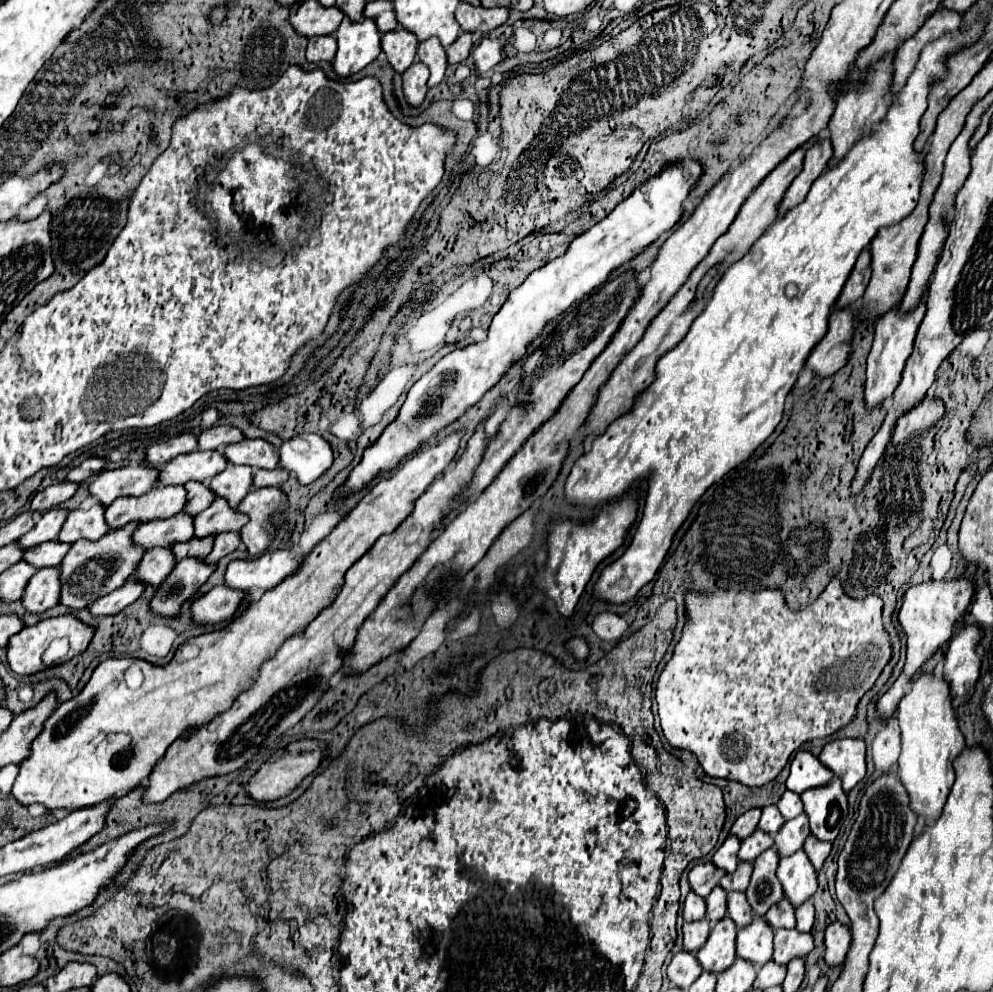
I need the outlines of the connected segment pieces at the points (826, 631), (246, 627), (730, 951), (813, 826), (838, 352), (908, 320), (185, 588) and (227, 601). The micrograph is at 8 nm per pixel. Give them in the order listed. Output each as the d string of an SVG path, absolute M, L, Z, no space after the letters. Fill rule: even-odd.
M832 580L814 604L810 604L808 608L802 608L798 612L788 610L782 600L782 592L776 592L776 590L774 592L772 590L764 590L764 592L722 592L722 590L718 590L708 598L704 598L702 594L686 594L686 606L688 606L688 624L684 626L684 634L682 634L680 642L676 644L672 660L666 664L666 668L660 674L658 684L656 684L656 702L660 708L662 730L672 746L694 752L706 774L710 774L714 778L736 780L746 786L764 786L766 782L774 780L778 776L778 772L784 768L784 764L788 762L790 754L800 744L804 744L806 740L830 736L838 728L848 724L856 714L858 700L874 686L876 678L880 676L882 668L886 666L886 662L890 660L890 654L892 654L888 634L884 632L884 626L882 626L880 596L868 596L864 600L848 598L842 592L842 586L838 580Z
M452 434L440 440L436 446L426 446L424 450L418 450L414 456L404 460L398 472L394 472L390 478L380 480L358 502L358 506L350 510L350 514L314 546L294 576L284 578L276 588L264 592L260 600L250 602L246 610L228 626L186 640L182 646L178 646L174 658L166 666L154 666L140 658L110 658L98 664L84 690L68 702L62 702L46 720L42 734L32 742L30 758L20 764L20 774L14 782L12 796L26 806L42 802L48 810L84 808L114 796L126 796L142 782L146 784L154 766L162 760L174 738L182 736L190 726L202 726L222 710L230 708L240 690L254 684L254 676L258 676L262 662L270 660L282 642L286 642L286 638L302 634L310 620L330 604L330 598L334 598L334 594L338 594L336 590L342 586L344 572L376 542L378 536L392 534L400 526L400 522L412 512L414 500L428 488L436 474L440 474L452 462L458 450L458 442L460 434ZM132 664L138 664L144 674L144 682L136 690L128 688L124 682L124 672Z
M724 916L722 920L718 920L718 924L712 926L706 944L696 954L702 968L714 974L730 968L732 962L736 960L734 938L736 938L736 926L734 922L730 922L728 916Z
M834 778L830 786L818 786L802 794L804 812L810 820L810 830L818 840L834 840L842 822L848 816L848 792L842 790L842 780Z
M834 310L830 314L826 336L818 342L818 346L814 346L810 358L806 360L806 368L810 368L816 376L830 376L846 364L854 316L854 310Z
M924 300L922 304L908 312L908 314L900 314L898 306L894 306L890 312L886 312L884 316L880 316L876 320L874 326L874 344L872 350L868 354L868 368L866 368L866 386L864 386L864 406L866 410L874 410L878 408L886 398L890 398L902 378L902 370L906 366L908 356L912 354L912 346L914 346L914 338L916 338L916 330L924 318L926 306Z
M182 558L170 576L160 584L152 598L152 610L162 616L176 616L180 604L188 600L216 570L216 564L198 562L196 558Z
M216 586L204 596L192 600L190 618L196 624L218 624L222 620L230 620L234 610L238 608L244 592L232 590L226 586Z

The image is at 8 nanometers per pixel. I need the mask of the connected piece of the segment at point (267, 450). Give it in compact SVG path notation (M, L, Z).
M256 438L256 440L242 440L222 448L222 454L232 464L246 464L254 468L276 468L278 466L278 452L274 444Z

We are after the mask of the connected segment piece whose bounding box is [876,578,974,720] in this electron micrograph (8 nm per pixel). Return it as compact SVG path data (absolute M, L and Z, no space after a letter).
M964 578L942 580L942 582L926 580L926 582L906 590L906 594L902 598L902 608L898 612L898 624L902 626L902 630L906 634L906 664L904 664L898 680L890 686L890 690L884 696L880 696L878 704L876 704L876 712L882 720L888 720L894 716L898 702L902 700L904 692L912 684L914 674L938 652L940 644L950 640L954 624L956 624L958 616L962 616L966 612L968 604L972 600L972 594L974 594L974 584Z

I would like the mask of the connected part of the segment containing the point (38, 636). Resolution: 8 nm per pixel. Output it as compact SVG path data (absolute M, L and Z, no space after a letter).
M64 614L64 616L54 616L54 618L44 618L40 620L38 624L34 626L24 626L18 634L14 634L14 638L10 638L10 644L8 644L8 662L10 662L10 668L18 674L32 674L32 672L38 672L44 668L42 664L42 654L46 652L46 648L50 646L52 640L56 638L66 638L70 640L70 652L64 656L64 660L70 660L78 654L82 654L92 636L94 636L96 628L94 626L88 626L84 624L80 618L76 618L74 614Z

